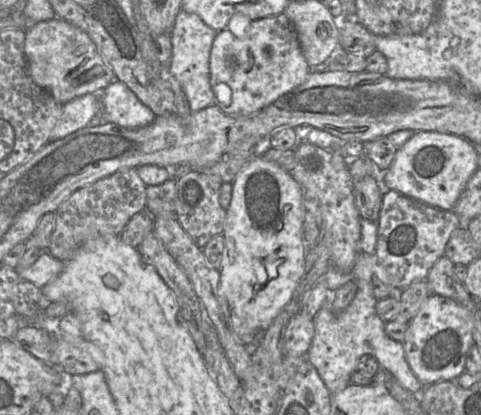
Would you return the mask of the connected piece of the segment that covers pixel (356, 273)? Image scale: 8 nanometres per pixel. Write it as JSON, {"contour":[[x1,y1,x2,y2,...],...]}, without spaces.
{"contour":[[362,251,358,254,356,263,350,272,343,273,331,265,317,283,325,284,330,290,336,290,349,281,354,281,358,287,356,296,343,311,333,311,332,302,327,300,312,318,315,332,306,356,332,395,350,384,350,376,357,371,359,359,365,354,374,356,382,366,381,368,386,368,408,391,416,393,423,386,407,362,403,344,387,336,385,322,376,313,378,300,374,296,372,283,376,262,375,254]]}

